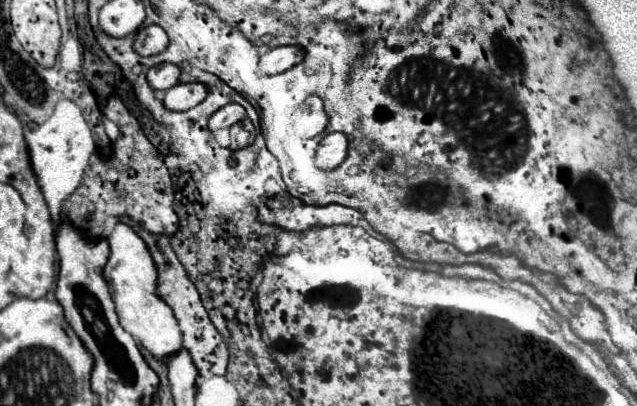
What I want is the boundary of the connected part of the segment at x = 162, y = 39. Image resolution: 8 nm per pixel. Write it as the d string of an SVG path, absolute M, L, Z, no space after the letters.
M148 25L136 33L134 47L140 51L140 55L156 55L162 53L168 47L170 39L166 31L160 25Z

